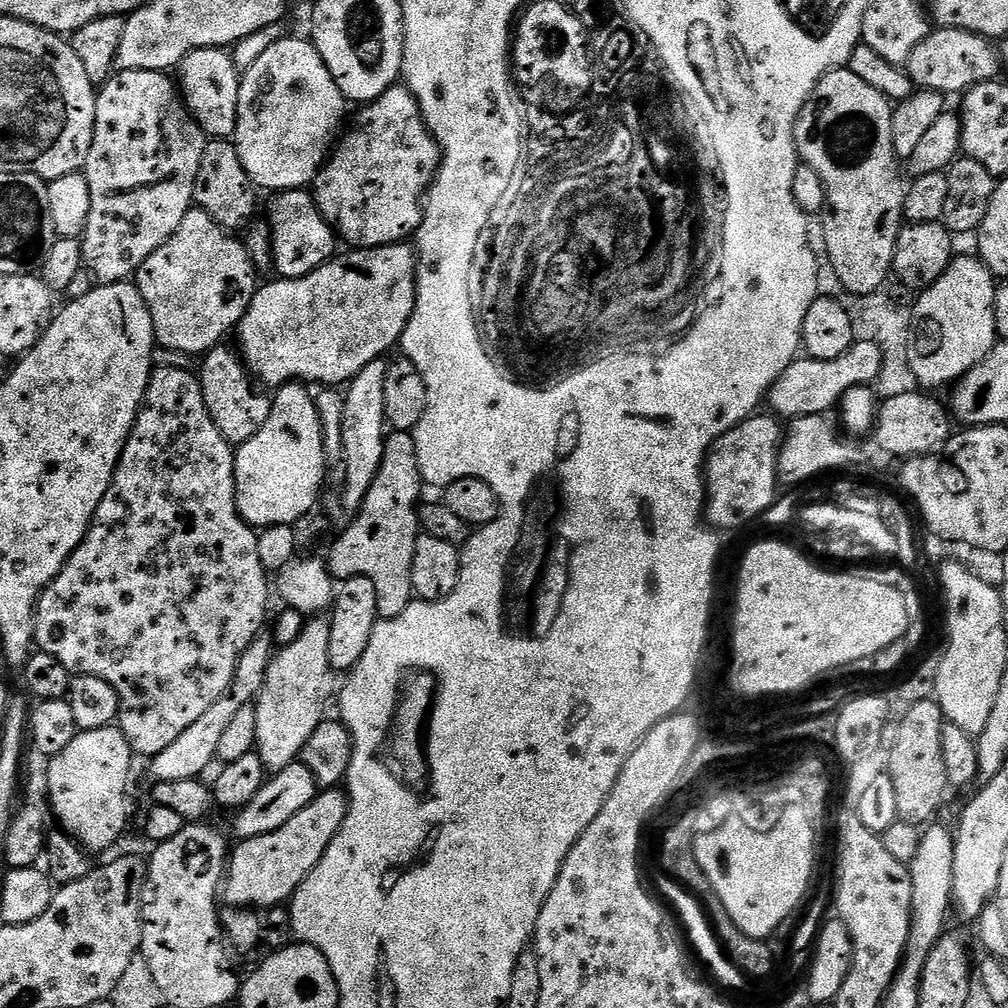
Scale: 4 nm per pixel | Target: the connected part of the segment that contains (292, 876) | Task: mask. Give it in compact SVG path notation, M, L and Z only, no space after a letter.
M339 787L325 788L310 802L310 806L302 806L286 826L278 826L278 830L270 830L270 834L255 836L249 840L240 840L231 849L228 861L228 871L224 873L224 883L222 885L222 900L228 908L251 908L253 910L265 910L272 908L275 904L291 901L292 896L302 886L302 882L318 866L322 854L334 842L338 830L342 830L342 822L346 822L348 813L347 795Z

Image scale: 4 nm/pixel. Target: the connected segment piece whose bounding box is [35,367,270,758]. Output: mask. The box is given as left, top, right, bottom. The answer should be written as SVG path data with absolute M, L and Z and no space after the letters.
M157 367L148 379L148 389L144 395L144 403L140 405L140 413L136 415L132 433L128 435L128 441L122 450L122 458L118 462L116 473L110 482L110 490L106 490L102 502L98 502L98 510L94 514L92 525L88 527L87 534L84 535L84 541L76 547L74 554L70 554L70 558L64 563L60 573L48 583L46 590L40 595L39 602L36 603L35 647L41 652L53 655L58 662L62 662L62 665L65 666L66 670L73 677L93 676L94 678L100 678L102 681L108 682L117 692L117 698L120 701L118 717L120 731L123 732L125 738L130 742L133 753L137 757L145 756L145 758L151 758L162 754L162 750L166 750L166 746L170 746L170 742L174 742L174 738L179 738L182 735L184 728L192 729L194 722L198 722L202 718L202 714L206 714L206 710L210 710L210 706L214 706L214 702L218 702L218 698L222 698L222 694L226 694L226 690L236 673L236 664L240 661L240 656L246 650L246 646L250 646L250 642L254 642L254 638L265 631L264 623L268 620L268 588L270 592L270 573L262 566L262 558L258 558L257 529L247 524L240 517L240 511L238 510L238 502L236 501L236 453L233 445L229 444L226 438L222 438L218 426L214 426L214 418L210 414L210 410L206 410L206 402L202 398L202 386L200 385L199 375L195 371L187 372L184 368Z

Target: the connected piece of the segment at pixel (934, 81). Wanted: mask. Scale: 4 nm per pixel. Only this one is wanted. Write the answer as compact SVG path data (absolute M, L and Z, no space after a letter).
M936 28L929 31L928 36L918 42L918 46L914 46L914 54L910 54L906 73L913 85L925 92L963 94L969 88L995 80L1001 75L1000 56L996 48L993 41L973 32Z

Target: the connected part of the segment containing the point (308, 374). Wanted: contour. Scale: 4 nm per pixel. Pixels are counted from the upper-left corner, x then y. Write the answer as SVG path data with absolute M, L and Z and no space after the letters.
M408 242L398 244L387 244L381 248L362 248L359 250L348 250L348 253L337 255L335 258L327 260L318 270L306 274L302 278L286 280L283 278L272 278L269 284L261 283L256 289L256 297L252 299L252 304L248 308L248 313L240 319L238 333L240 332L239 351L242 353L243 363L249 372L261 385L283 386L293 382L309 382L320 384L316 386L344 386L348 381L353 380L362 370L362 366L370 366L370 362L387 357L388 351L399 345L400 337L404 335L406 326L414 314L416 305L416 253L413 245Z

